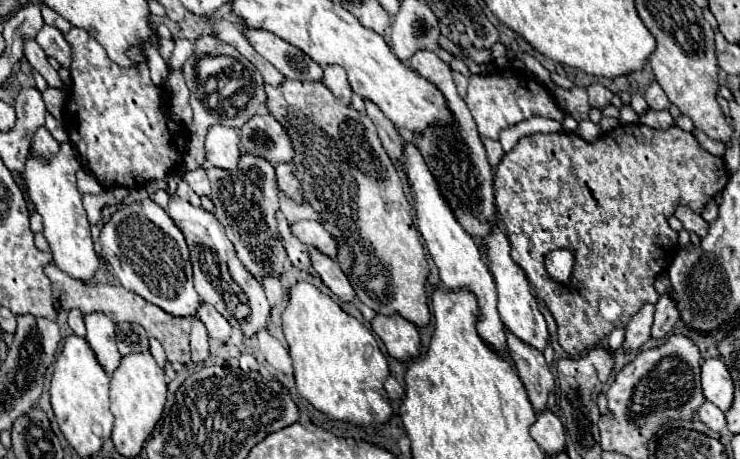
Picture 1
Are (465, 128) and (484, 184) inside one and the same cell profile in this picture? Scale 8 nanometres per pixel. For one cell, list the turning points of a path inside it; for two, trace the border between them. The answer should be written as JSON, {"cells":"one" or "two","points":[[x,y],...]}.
{"cells":"one","points":[[487,183]]}

